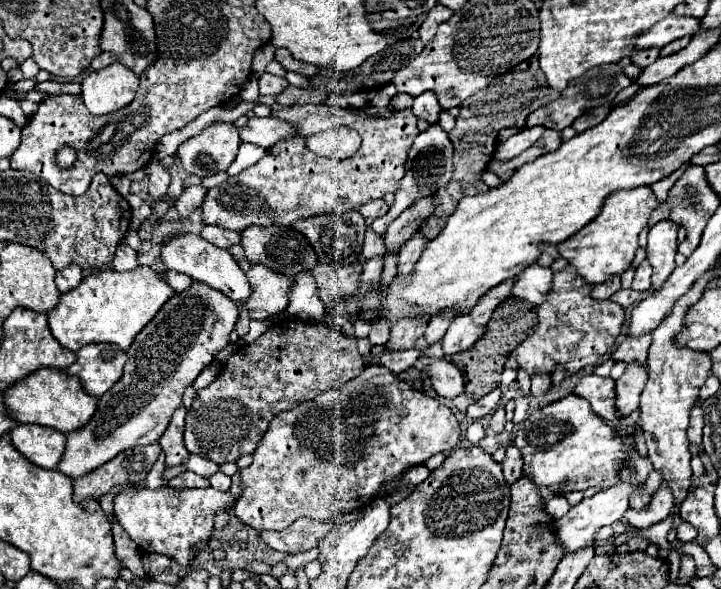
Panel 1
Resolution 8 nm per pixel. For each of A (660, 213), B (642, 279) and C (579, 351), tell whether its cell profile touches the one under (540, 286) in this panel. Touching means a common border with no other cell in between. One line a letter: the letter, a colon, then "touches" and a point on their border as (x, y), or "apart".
A: apart
B: apart
C: touches (547, 291)

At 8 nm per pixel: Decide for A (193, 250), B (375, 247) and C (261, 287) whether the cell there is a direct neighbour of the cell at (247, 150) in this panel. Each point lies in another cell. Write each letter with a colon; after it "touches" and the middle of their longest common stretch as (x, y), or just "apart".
A: apart
B: apart
C: apart

